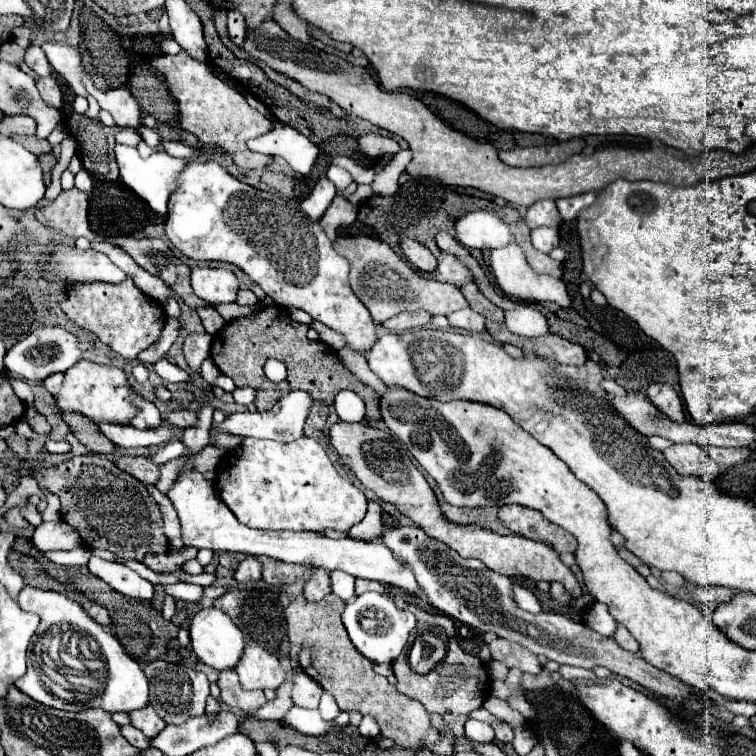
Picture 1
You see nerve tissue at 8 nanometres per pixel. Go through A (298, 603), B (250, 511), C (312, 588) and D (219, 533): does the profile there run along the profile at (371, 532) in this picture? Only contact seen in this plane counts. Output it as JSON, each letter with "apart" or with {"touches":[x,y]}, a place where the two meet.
{"A":"apart","B":{"touches":[361,519]},"C":"apart","D":{"touches":[362,540]}}

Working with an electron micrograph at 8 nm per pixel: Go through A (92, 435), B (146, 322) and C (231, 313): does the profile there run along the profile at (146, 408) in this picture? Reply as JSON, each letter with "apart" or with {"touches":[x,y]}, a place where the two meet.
{"A":"apart","B":"apart","C":"apart"}

